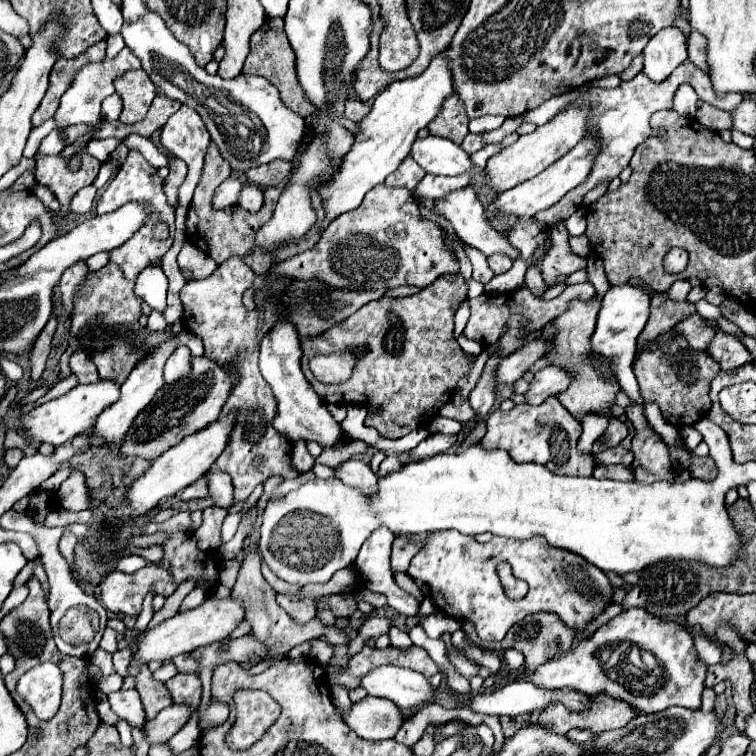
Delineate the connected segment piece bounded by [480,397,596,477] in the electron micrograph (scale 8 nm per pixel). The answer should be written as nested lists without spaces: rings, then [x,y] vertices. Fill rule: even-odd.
[[[548,397],[538,407],[524,403],[524,405],[516,405],[510,411],[498,409],[488,417],[486,427],[488,431],[480,441],[480,445],[484,445],[484,449],[496,449],[496,447],[504,449],[514,461],[520,461],[520,463],[536,461],[548,467],[552,473],[582,475],[582,477],[590,477],[596,467],[592,455],[578,453],[576,443],[582,433],[582,425],[568,413],[568,409],[564,409],[564,405],[556,397]],[[550,437],[552,437],[552,447],[550,447]]]

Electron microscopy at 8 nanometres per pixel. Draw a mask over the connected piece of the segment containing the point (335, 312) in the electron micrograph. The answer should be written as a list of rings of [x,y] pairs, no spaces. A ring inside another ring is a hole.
[[[232,257],[224,261],[210,277],[186,283],[180,291],[180,299],[184,305],[182,327],[202,339],[204,357],[216,361],[220,367],[228,371],[236,371],[236,375],[240,377],[240,381],[234,383],[228,401],[222,407],[222,415],[236,413],[236,421],[226,449],[216,459],[216,465],[232,477],[234,505],[246,501],[256,485],[264,485],[274,475],[282,479],[296,479],[300,475],[290,465],[288,437],[272,427],[276,415],[276,401],[270,385],[264,381],[258,369],[258,349],[262,337],[278,321],[290,321],[300,337],[322,335],[334,325],[348,319],[352,313],[356,313],[362,305],[380,299],[386,293],[386,289],[350,291],[350,289],[330,287],[322,281],[288,279],[286,287],[278,293],[278,299],[268,299],[262,309],[248,311],[242,303],[242,295],[248,289],[254,289],[254,295],[258,295],[268,285],[270,281],[266,275],[252,273],[252,269],[248,269],[248,265],[240,261],[240,257]],[[256,457],[262,457],[258,465],[254,463]]]

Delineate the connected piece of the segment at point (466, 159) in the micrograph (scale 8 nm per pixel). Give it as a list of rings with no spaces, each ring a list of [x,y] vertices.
[[[426,137],[412,143],[410,157],[432,175],[460,175],[472,171],[470,155],[456,143],[444,137]]]

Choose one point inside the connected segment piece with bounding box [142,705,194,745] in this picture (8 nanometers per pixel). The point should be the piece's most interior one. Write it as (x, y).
(158, 730)

